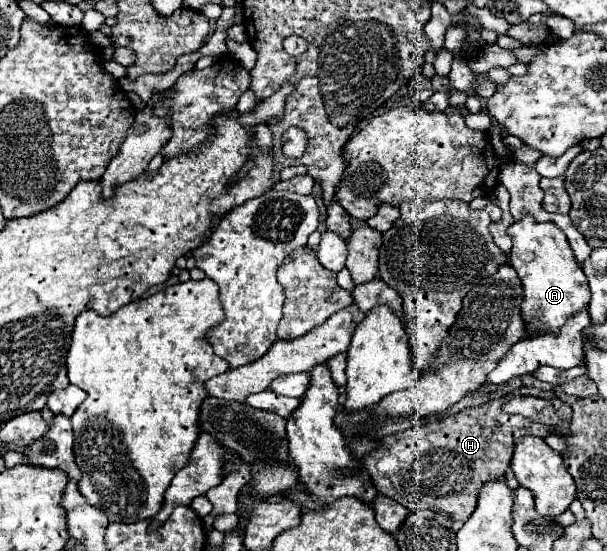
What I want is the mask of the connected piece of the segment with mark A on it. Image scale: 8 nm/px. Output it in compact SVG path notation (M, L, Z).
M526 212L510 226L510 238L510 264L524 286L522 318L526 322L526 330L530 338L546 332L558 334L566 318L590 302L590 288L582 266L576 262L564 232L554 222L536 222L534 216Z

